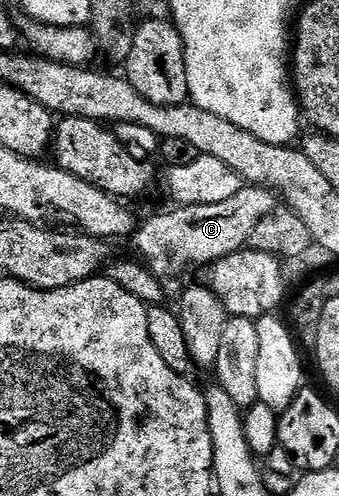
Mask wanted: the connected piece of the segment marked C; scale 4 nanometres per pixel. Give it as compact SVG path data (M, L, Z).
M251 184L236 191L232 199L224 199L224 203L174 207L171 213L150 217L135 228L132 242L139 253L135 254L155 277L174 277L184 272L189 265L204 267L247 248L252 231L256 231L256 223L274 212L275 208L274 190Z

